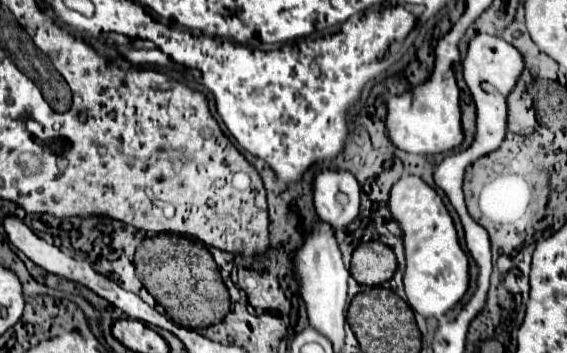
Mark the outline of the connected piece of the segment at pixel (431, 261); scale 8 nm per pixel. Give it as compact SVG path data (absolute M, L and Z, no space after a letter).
M403 174L389 198L389 210L401 224L405 244L405 294L409 306L423 318L439 318L455 308L469 288L469 258L459 246L453 220L441 196L419 176Z

